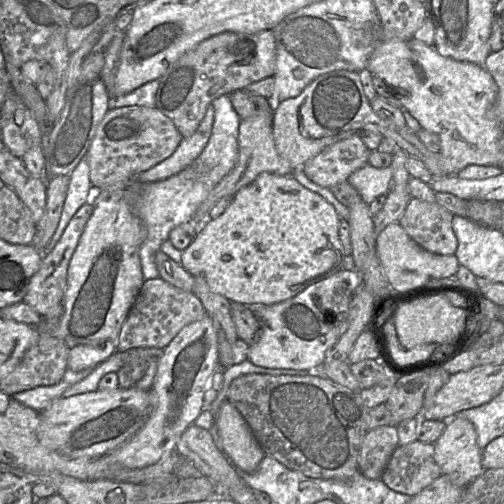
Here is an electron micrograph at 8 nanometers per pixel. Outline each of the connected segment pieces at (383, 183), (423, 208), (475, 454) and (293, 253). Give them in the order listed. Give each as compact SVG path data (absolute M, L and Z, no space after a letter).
M369 163L353 172L348 180L368 206L381 195L386 195L392 187L392 169L375 168Z
M411 198L398 223L423 249L454 255L458 242L452 227L453 214L437 202Z
M455 416L445 425L445 429L434 443L434 459L442 475L449 476L453 484L466 488L484 471L482 451L477 443L477 432L474 425L464 417Z
M263 172L241 188L227 209L198 228L191 244L182 251L181 266L192 276L202 276L210 289L230 302L272 305L301 293L308 286L339 271L346 261L339 238L341 218L322 196L302 186L291 175Z

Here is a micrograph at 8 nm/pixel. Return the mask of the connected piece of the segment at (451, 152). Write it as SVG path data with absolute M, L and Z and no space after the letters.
M413 37L408 40L383 39L370 55L366 69L393 88L402 106L423 129L439 136L440 154L448 163L448 174L458 174L468 165L496 166L501 138L501 126L495 113L498 86L484 66L444 57L434 46Z

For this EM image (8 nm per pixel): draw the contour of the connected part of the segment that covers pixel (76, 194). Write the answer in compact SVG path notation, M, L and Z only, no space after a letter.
M85 156L69 176L68 191L60 220L48 246L42 251L44 252L43 255L54 248L70 219L81 206L91 201L91 194L95 192L95 188L92 187L90 181L89 165Z

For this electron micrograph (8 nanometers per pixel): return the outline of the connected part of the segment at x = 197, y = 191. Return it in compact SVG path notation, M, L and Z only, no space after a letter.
M222 95L211 103L214 119L209 140L195 161L174 176L146 184L130 184L127 187L127 201L132 211L146 229L146 238L139 251L143 278L159 277L155 257L162 243L176 226L191 222L194 215L210 191L235 166L238 158L238 128L240 118L235 112L229 95Z

